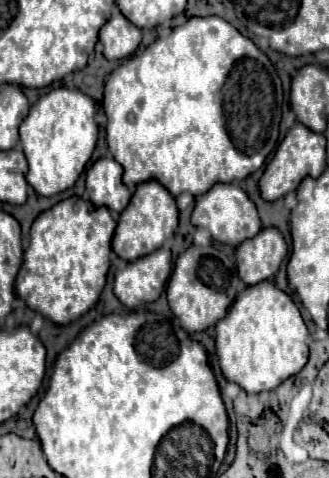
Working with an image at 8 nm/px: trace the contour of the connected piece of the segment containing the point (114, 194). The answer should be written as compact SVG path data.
M101 157L95 161L89 167L85 181L91 203L121 213L131 199L131 191L121 181L121 175L123 167L113 157Z

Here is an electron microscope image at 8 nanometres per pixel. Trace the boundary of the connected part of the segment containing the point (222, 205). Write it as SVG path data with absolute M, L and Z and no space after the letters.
M231 183L213 185L207 193L203 193L195 203L191 223L195 227L205 227L215 241L227 243L233 247L243 243L245 239L255 237L261 231L261 219L259 219L257 207L253 205L253 201L247 197L247 193L241 187Z

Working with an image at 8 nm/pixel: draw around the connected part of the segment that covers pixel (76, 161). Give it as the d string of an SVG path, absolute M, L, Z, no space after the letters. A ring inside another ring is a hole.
M57 87L39 97L19 127L23 153L29 161L27 183L45 197L75 185L93 155L99 127L95 123L95 103L79 89Z

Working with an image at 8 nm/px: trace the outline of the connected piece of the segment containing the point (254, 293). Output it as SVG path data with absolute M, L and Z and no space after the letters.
M273 281L245 287L233 301L227 315L215 325L217 357L227 381L241 385L247 393L261 393L279 387L287 377L307 363L309 331L293 299L275 287Z

